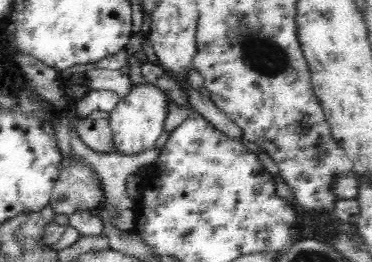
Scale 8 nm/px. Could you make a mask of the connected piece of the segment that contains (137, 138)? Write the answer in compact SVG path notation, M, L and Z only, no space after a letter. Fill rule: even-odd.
M137 84L125 97L122 97L115 109L110 112L108 125L113 137L111 151L123 155L139 155L155 147L155 142L163 133L165 113L167 113L166 94L153 84Z

